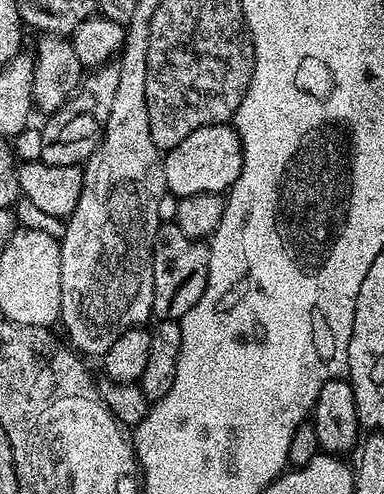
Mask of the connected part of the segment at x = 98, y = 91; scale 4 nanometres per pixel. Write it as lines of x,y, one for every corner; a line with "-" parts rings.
109,62
101,68
93,68
81,79
72,97
57,112
51,113
40,132
39,159
54,166
83,165
89,154
98,146
104,133
106,118
114,102
114,86
118,86
120,65

